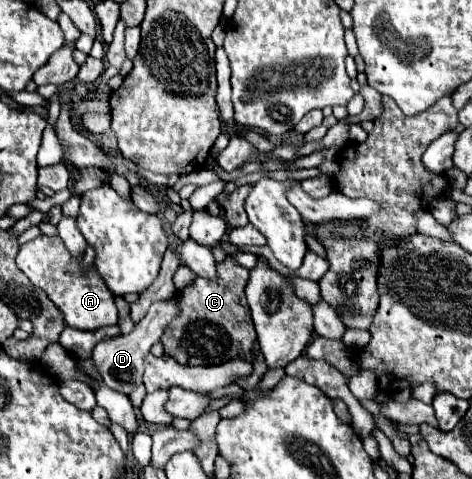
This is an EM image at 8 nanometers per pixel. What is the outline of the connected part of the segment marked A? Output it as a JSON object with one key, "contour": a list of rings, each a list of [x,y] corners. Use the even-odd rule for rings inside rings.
{"contour":[[[40,235],[24,243],[16,257],[16,265],[36,287],[40,287],[56,303],[56,307],[62,311],[66,323],[72,329],[96,331],[118,323],[118,309],[114,305],[114,295],[100,279],[96,267],[92,267],[88,275],[82,275],[80,259],[70,257],[60,237]]]}

